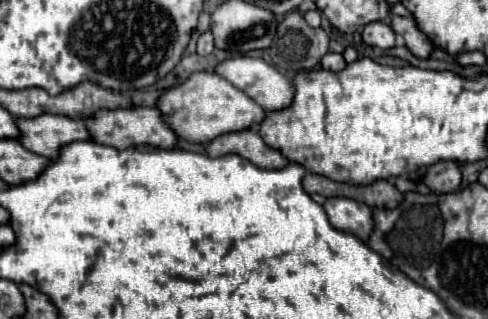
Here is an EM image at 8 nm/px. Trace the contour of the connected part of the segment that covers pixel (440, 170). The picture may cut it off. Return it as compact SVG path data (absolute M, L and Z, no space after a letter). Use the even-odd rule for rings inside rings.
M439 161L439 163L425 169L423 183L433 193L451 193L459 187L461 173L459 173L455 161Z

